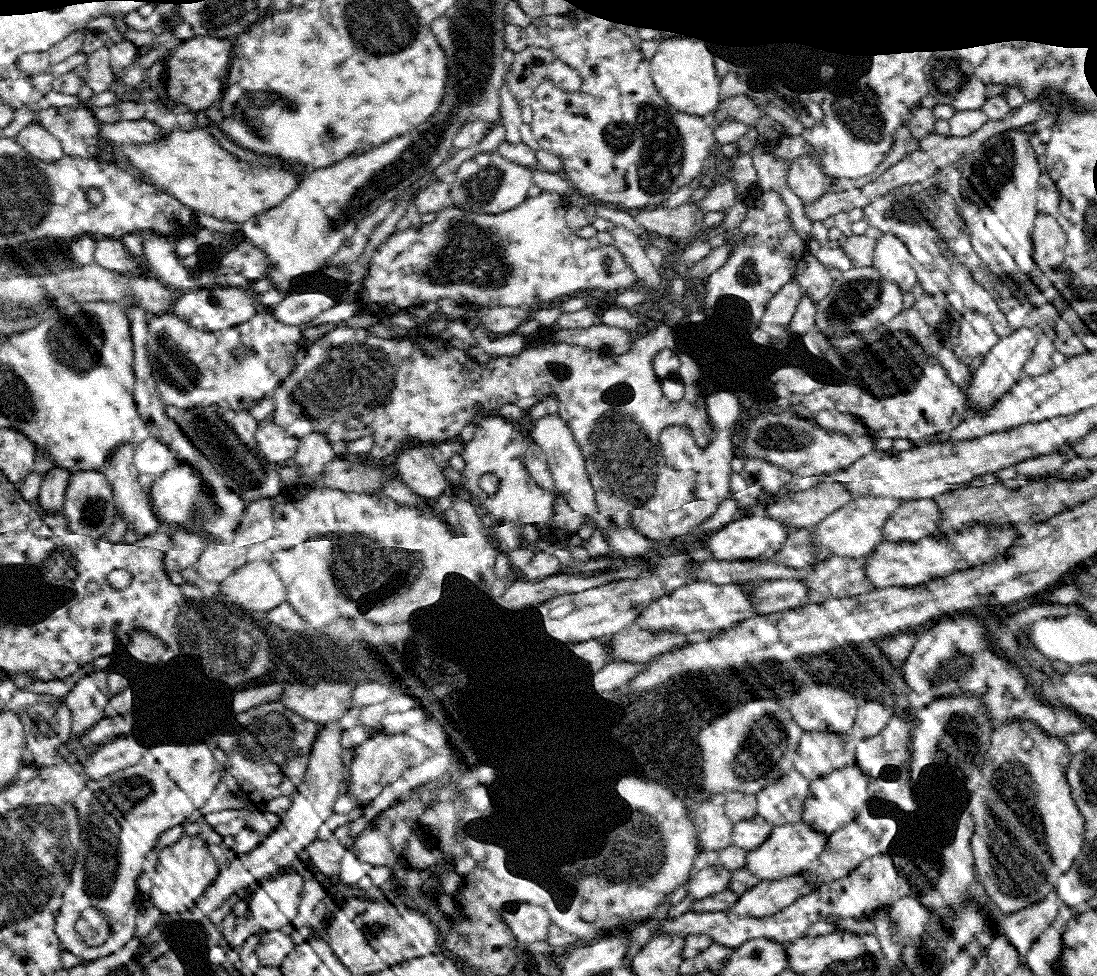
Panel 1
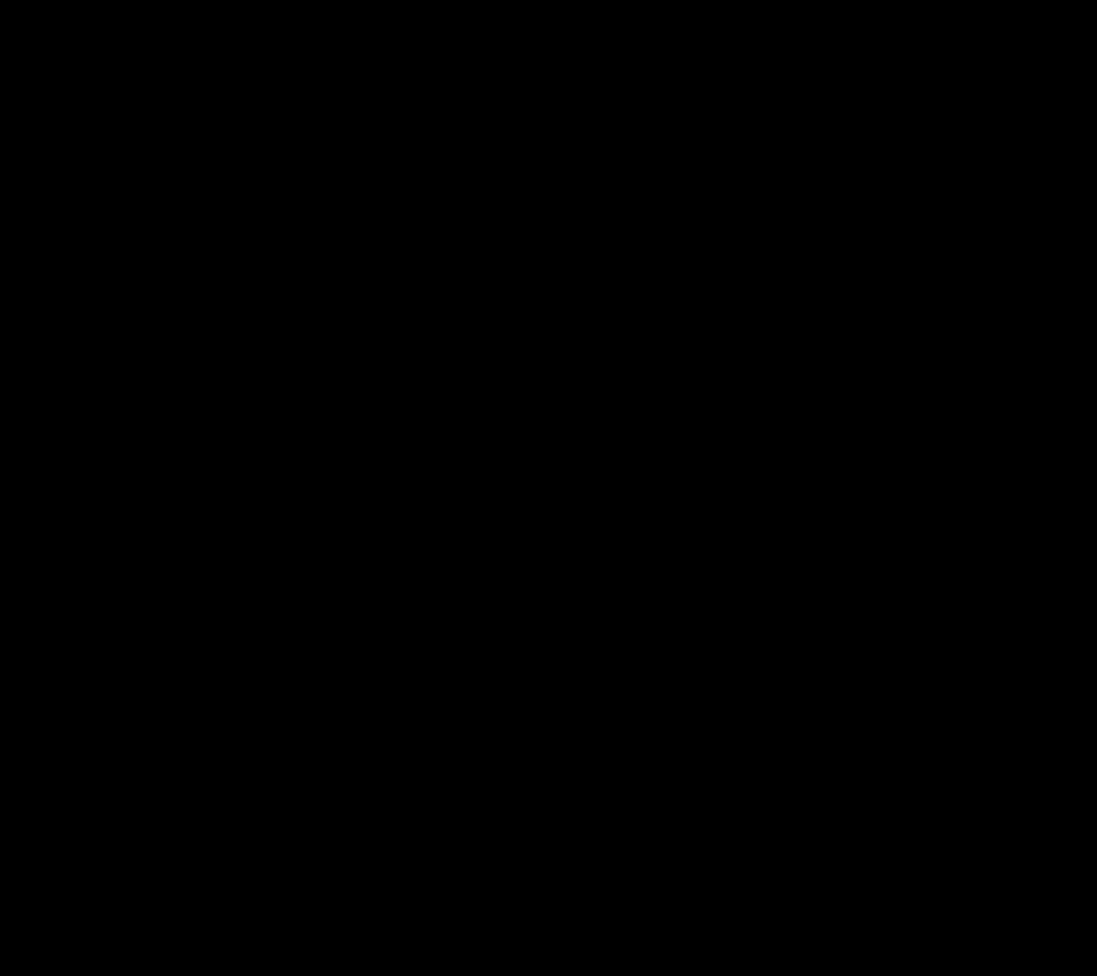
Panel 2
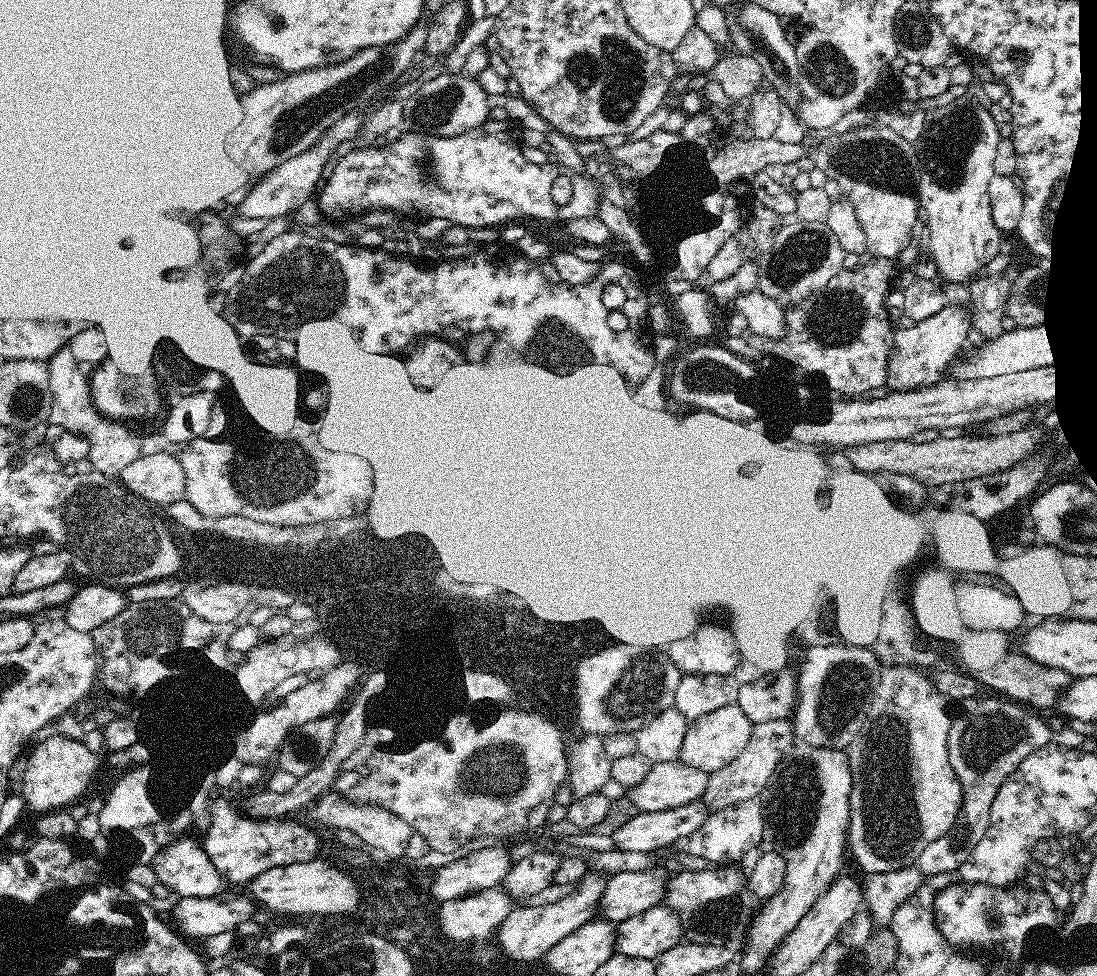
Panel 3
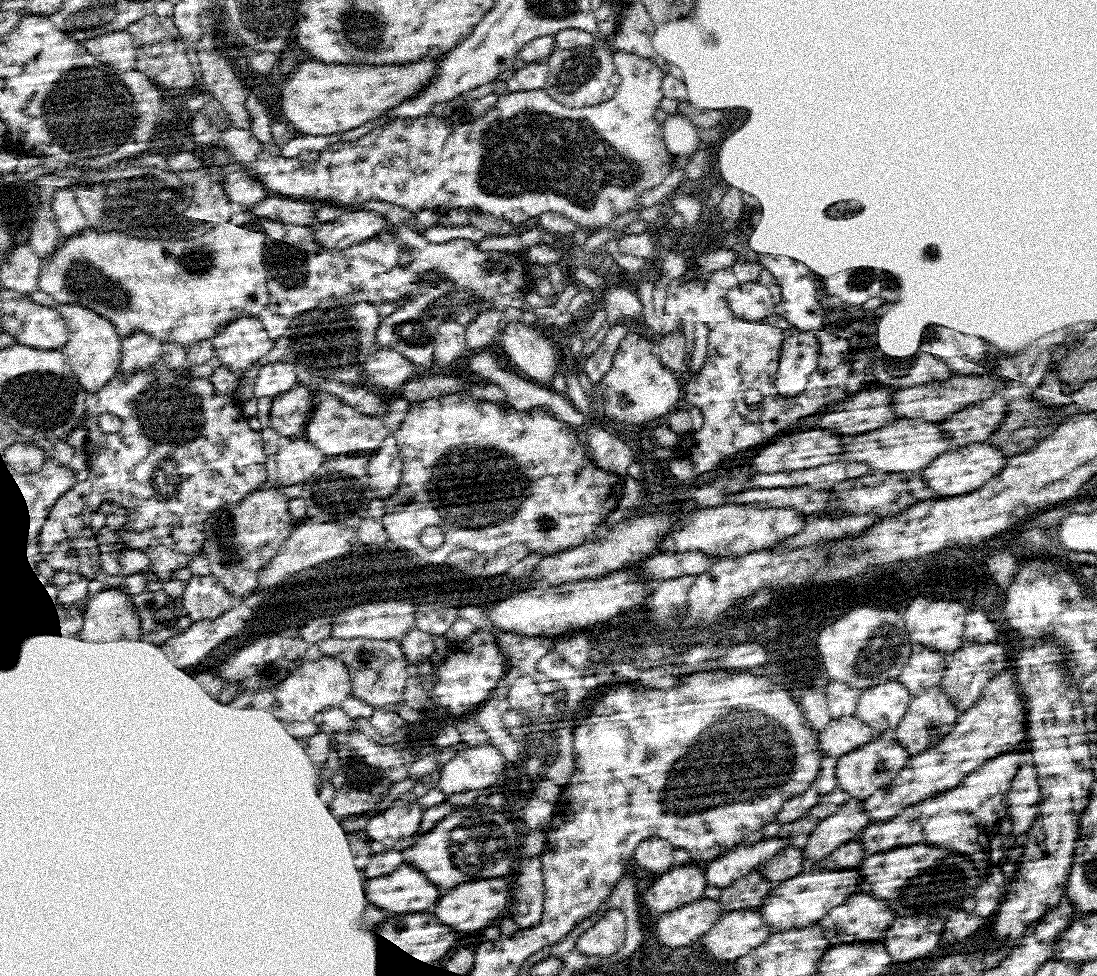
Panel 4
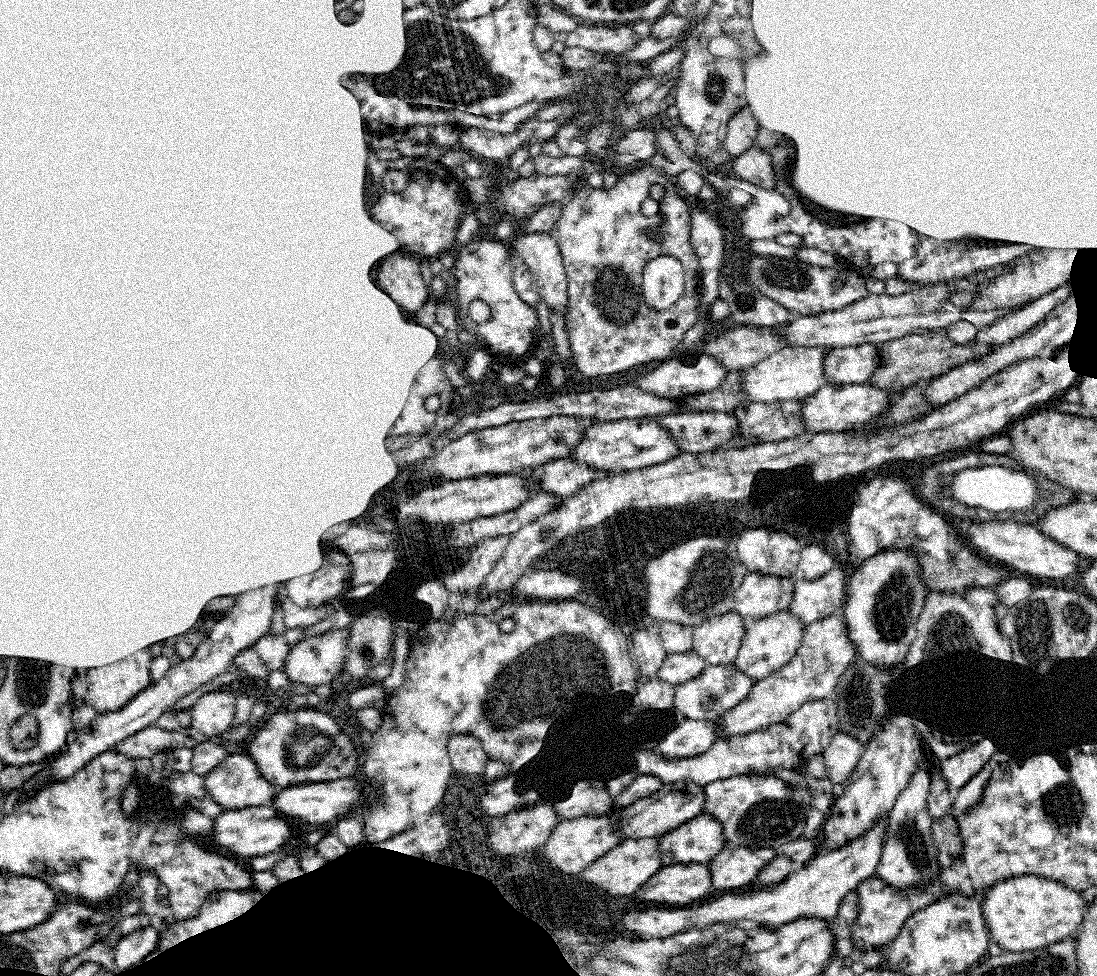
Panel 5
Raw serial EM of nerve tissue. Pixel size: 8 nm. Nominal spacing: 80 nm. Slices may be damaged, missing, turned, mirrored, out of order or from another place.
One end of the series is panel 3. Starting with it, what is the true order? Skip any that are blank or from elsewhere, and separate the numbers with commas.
3, 1, 5, 4

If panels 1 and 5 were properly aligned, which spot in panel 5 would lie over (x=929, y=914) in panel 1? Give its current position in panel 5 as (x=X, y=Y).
(x=861, y=758)

